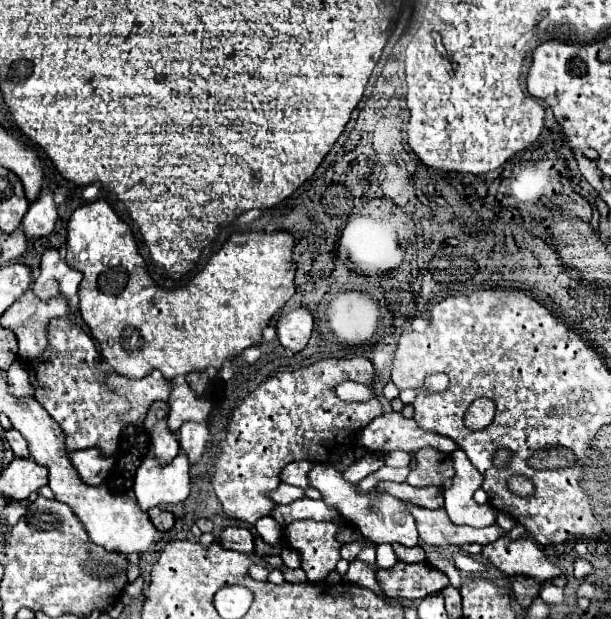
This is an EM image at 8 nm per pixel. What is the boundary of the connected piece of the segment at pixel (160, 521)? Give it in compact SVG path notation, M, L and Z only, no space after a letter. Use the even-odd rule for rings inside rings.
M152 509L152 511L148 511L148 515L150 515L150 521L154 523L154 527L158 531L170 531L174 527L172 513L168 513L164 509Z

